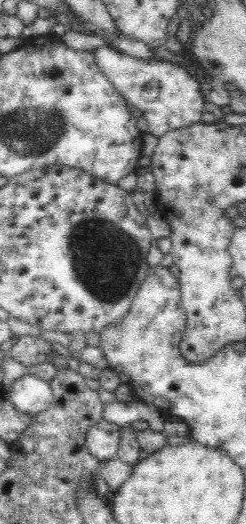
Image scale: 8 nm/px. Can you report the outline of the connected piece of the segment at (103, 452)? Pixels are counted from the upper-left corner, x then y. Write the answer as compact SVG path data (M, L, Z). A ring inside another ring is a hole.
M103 418L86 433L86 448L102 462L116 456L120 442L120 427Z

